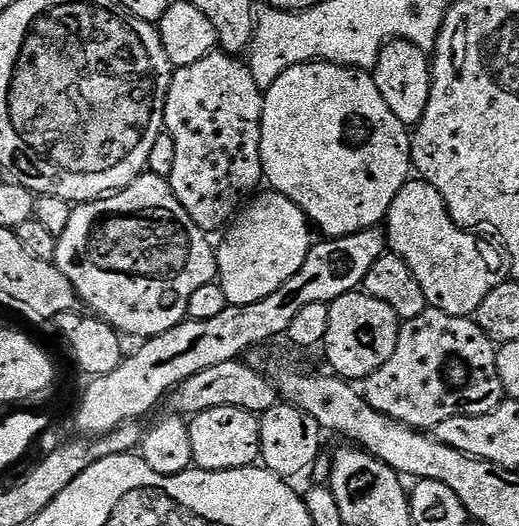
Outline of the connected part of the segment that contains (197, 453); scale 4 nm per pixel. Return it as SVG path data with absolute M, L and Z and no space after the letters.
M222 406L191 417L188 437L193 465L207 472L253 467L260 460L260 418L257 413Z

